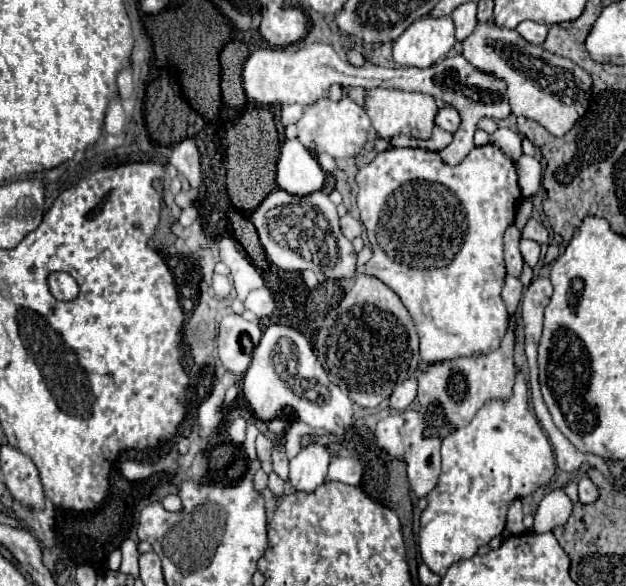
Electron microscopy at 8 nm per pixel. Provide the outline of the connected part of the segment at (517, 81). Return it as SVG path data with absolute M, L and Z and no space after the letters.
M493 20L477 24L475 32L461 42L463 56L479 70L491 72L507 82L511 112L539 122L553 136L563 136L589 108L591 76L569 58L559 58L541 46L525 42L515 30L499 28Z

